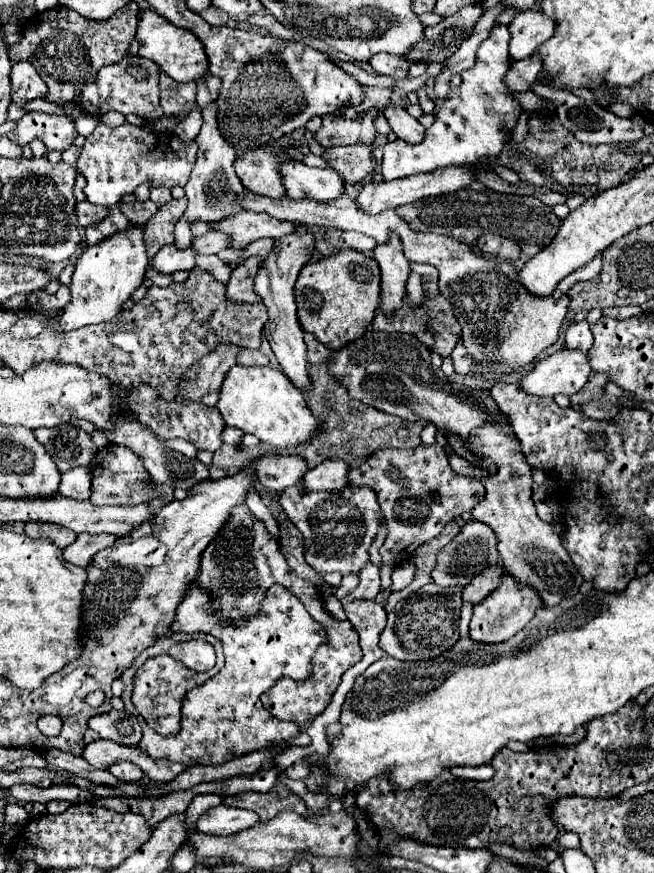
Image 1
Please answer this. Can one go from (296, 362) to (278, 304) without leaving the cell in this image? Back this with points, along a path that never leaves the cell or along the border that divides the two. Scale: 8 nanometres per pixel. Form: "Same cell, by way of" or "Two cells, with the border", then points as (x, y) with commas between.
Same cell, by way of (297, 359)

